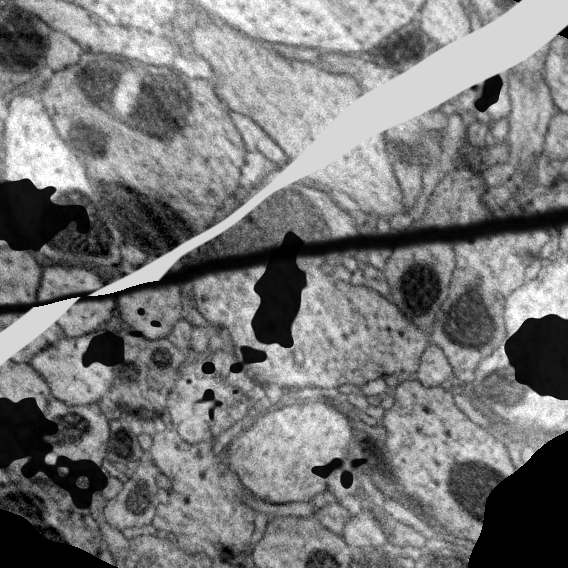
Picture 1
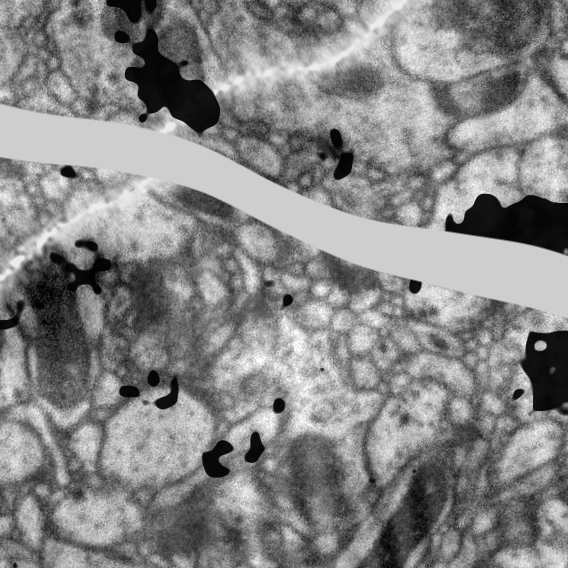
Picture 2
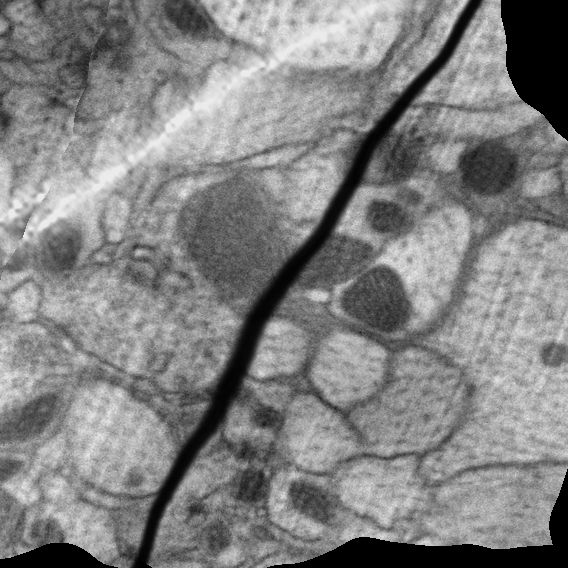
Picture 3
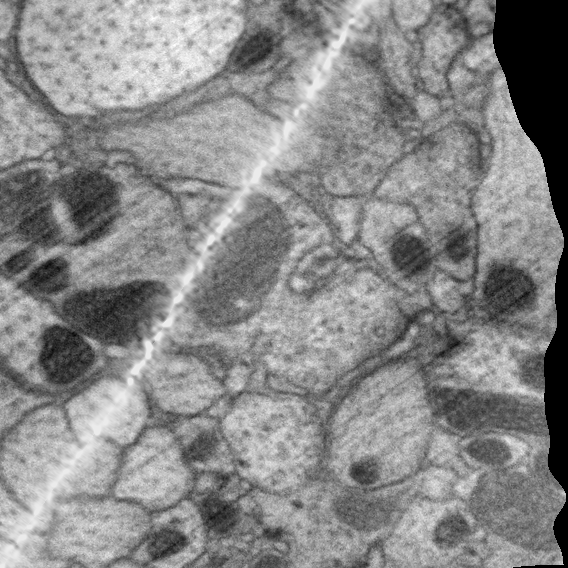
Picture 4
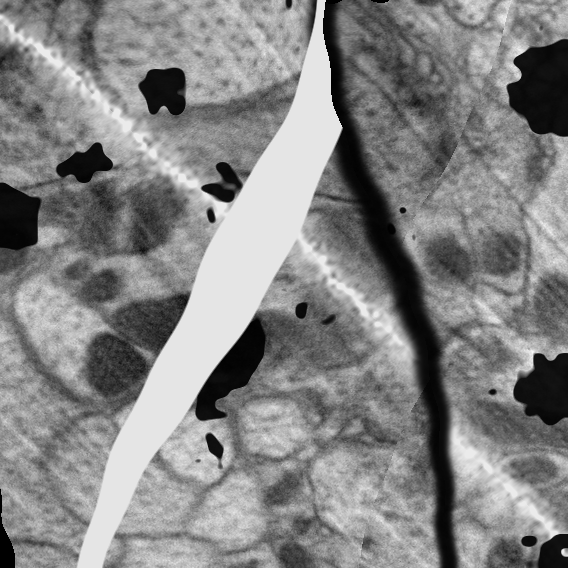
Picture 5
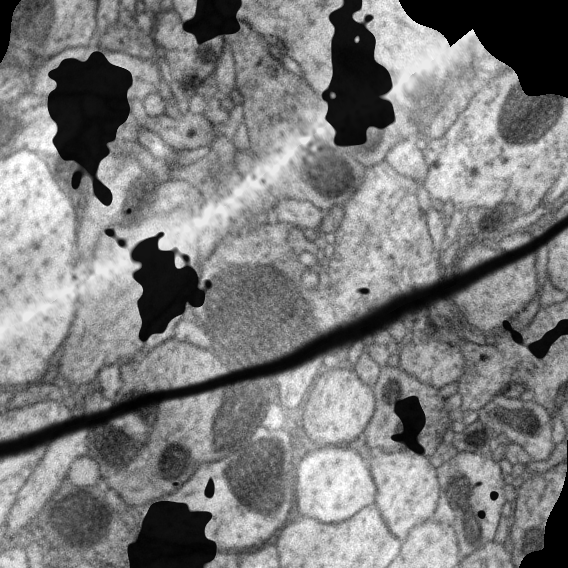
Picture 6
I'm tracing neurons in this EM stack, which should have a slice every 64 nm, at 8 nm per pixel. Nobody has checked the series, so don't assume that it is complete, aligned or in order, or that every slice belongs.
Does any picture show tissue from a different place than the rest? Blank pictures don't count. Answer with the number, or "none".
2

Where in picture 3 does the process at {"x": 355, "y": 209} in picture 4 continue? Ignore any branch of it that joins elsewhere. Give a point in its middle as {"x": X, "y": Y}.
{"x": 116, "y": 223}

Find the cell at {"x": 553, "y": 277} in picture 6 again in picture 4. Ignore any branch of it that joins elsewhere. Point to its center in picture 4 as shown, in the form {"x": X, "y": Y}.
{"x": 429, "y": 533}

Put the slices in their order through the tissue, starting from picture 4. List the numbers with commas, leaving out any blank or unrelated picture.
4, 5, 3, 1, 6

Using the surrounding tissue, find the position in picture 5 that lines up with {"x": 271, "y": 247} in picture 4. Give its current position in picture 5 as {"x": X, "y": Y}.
{"x": 380, "y": 278}

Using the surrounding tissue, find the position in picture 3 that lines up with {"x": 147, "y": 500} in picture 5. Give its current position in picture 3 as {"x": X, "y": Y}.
{"x": 392, "y": 421}

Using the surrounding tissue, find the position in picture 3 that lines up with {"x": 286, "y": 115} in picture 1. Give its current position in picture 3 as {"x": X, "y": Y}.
{"x": 261, "y": 124}

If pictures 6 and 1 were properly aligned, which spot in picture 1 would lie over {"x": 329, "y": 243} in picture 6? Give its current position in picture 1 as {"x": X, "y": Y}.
{"x": 350, "y": 272}

